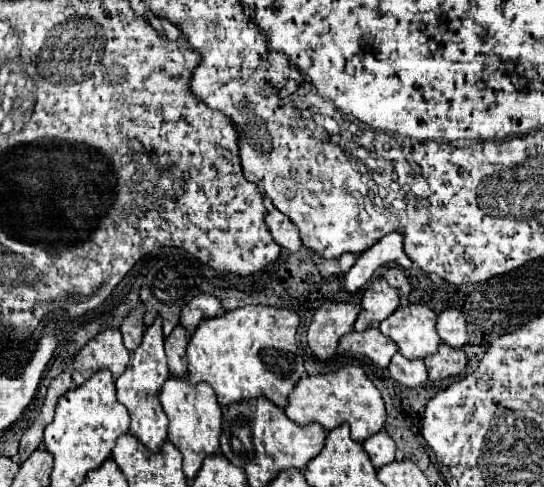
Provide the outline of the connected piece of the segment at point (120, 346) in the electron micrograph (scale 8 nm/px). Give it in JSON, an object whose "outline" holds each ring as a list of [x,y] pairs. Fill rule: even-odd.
{"outline":[[[108,328],[94,336],[72,360],[72,380],[80,386],[92,372],[106,368],[118,378],[130,360],[130,352],[122,342],[122,334],[116,328]]]}

